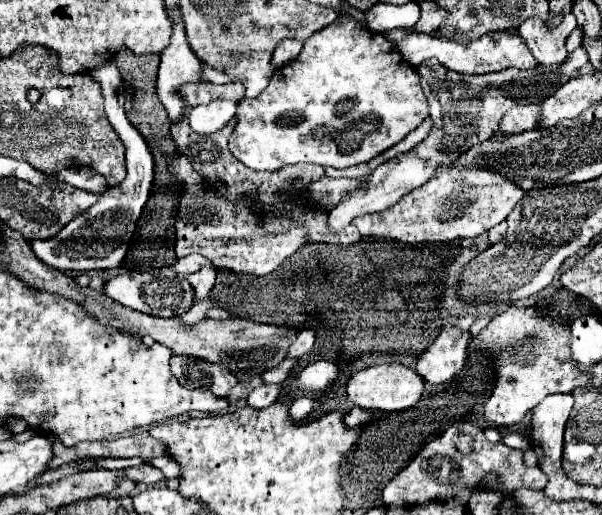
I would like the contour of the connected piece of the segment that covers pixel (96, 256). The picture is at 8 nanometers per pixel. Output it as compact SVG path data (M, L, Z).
M113 60L107 64L101 64L99 68L93 68L89 72L89 76L95 82L99 82L103 98L105 98L107 118L109 118L111 126L115 128L115 132L119 134L121 142L125 144L127 176L119 186L107 188L101 194L101 198L97 200L95 208L89 208L87 212L79 214L55 238L31 242L31 248L39 256L39 260L43 260L47 266L57 268L57 270L83 270L85 272L85 270L99 270L99 268L109 270L109 268L121 266L127 256L129 242L135 236L137 220L149 200L151 186L153 186L153 172L155 172L153 154L151 154L145 138L141 136L141 132L125 116L125 108L123 108L125 106L125 88L123 88L123 78L121 78L117 64Z

